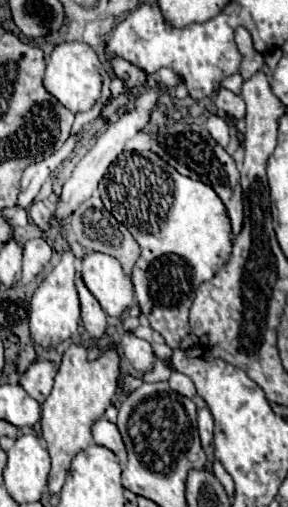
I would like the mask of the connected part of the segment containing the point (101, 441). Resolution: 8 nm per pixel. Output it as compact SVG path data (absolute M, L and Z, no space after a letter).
M108 419L94 421L94 425L92 425L92 437L94 437L96 445L108 447L120 459L120 463L126 465L126 447L124 447L122 437L118 433L118 427L114 423L110 423Z

